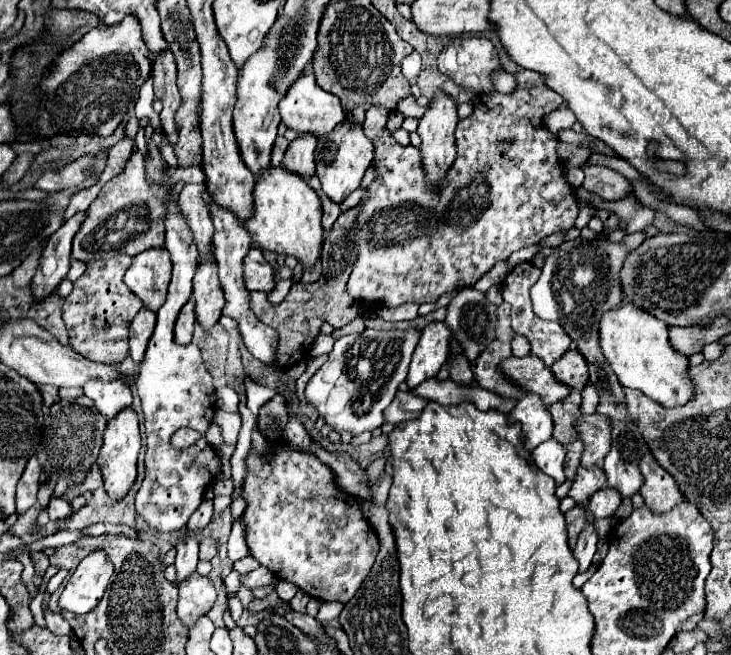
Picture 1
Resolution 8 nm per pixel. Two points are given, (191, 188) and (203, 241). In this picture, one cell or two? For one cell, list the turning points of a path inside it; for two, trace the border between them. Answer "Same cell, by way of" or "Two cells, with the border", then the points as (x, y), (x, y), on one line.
Same cell, by way of (198, 227)

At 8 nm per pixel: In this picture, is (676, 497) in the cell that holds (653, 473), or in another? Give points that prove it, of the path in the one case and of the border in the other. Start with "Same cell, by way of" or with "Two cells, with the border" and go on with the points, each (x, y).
Same cell, by way of (660, 484)

